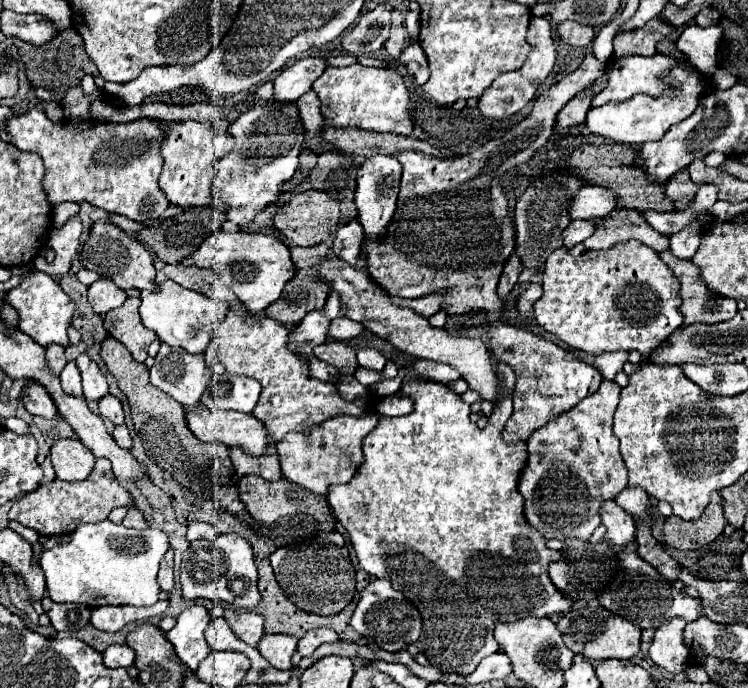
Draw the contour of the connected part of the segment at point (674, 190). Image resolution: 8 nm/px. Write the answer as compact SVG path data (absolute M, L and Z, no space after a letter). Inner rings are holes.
M686 170L678 172L668 184L666 184L666 196L676 204L676 210L688 210L694 202L694 196L698 192L698 184L694 184Z

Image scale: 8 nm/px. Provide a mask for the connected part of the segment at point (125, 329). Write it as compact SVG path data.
M128 298L122 306L104 314L104 328L128 348L136 362L144 362L148 358L148 346L156 340L156 334L142 324L138 306L140 298Z

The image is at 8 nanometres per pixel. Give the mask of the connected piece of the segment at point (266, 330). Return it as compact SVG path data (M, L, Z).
M238 310L228 312L206 350L208 366L212 366L216 360L222 362L230 374L244 374L256 378L262 384L262 398L254 408L254 416L268 428L270 438L276 442L282 440L288 432L308 434L312 426L322 424L334 416L366 416L366 410L372 410L370 396L348 402L340 396L336 384L312 378L308 364L296 356L290 356L286 344L286 326L270 318L260 318L258 324L246 326L240 322Z

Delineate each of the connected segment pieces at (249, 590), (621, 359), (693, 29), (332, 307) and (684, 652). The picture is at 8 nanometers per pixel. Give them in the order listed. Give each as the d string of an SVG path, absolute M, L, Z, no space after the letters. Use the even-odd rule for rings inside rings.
M220 534L216 540L196 540L188 546L182 556L182 594L188 600L210 598L214 602L236 604L246 610L254 610L260 602L256 588L258 572L254 566L254 556L250 544L238 534Z
M602 352L594 356L594 366L602 374L604 380L614 380L614 376L622 370L624 362L628 360L628 352Z
M690 24L684 28L676 44L702 74L712 76L716 72L716 48L720 36L722 36L720 26L700 28L696 24Z
M330 292L330 296L328 296L328 302L326 302L326 312L328 312L328 318L330 320L334 320L338 314L340 314L340 296L338 296L338 292Z
M668 618L654 632L650 644L650 658L654 664L664 666L668 672L684 672L688 668L688 648L682 640L686 622L682 618Z

